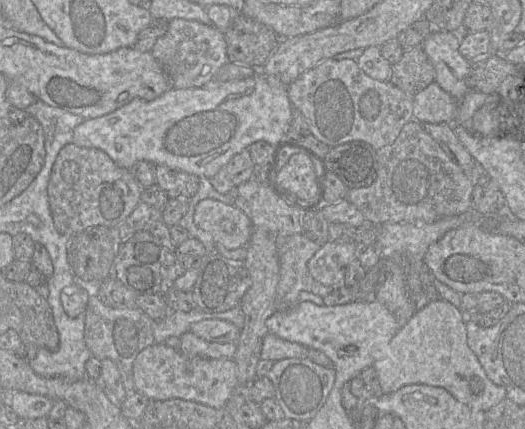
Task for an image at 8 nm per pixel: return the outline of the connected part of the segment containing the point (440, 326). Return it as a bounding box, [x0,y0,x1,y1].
[374,299,506,411]

